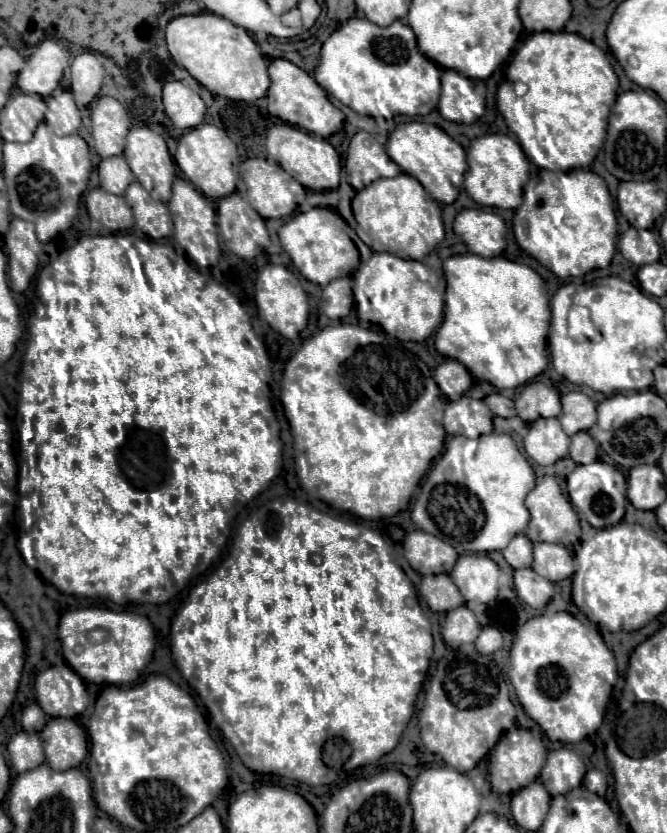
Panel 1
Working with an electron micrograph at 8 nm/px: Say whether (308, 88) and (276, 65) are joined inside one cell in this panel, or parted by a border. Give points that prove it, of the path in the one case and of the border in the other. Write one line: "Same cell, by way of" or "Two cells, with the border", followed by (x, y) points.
Same cell, by way of (295, 85)

